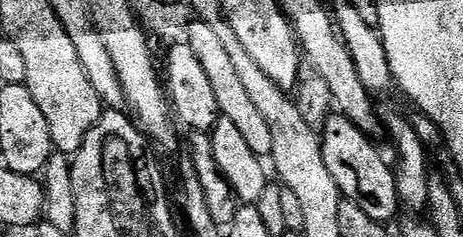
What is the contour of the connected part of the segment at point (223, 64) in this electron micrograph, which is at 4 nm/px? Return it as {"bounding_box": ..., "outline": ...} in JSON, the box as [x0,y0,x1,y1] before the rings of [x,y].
{"bounding_box":[185,20,272,159],"outline":[[[193,20],[185,35],[186,42],[192,49],[192,53],[199,58],[200,65],[203,66],[204,73],[207,74],[208,81],[211,82],[212,89],[215,90],[218,110],[223,118],[235,122],[236,129],[247,142],[248,147],[261,159],[271,156],[272,151],[272,131],[268,126],[268,121],[260,114],[249,98],[245,86],[241,83],[237,70],[233,66],[229,54],[225,52],[224,45],[218,39],[217,34],[209,28],[208,24],[202,20]]]}

